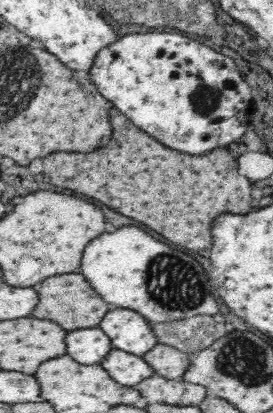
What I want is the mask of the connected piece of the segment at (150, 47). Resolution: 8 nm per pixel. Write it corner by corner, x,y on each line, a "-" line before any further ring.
170,32
126,34
96,53
89,78
99,93
113,102
138,129
148,132
168,148
188,154
206,154
236,142
248,128
254,110
250,85
242,78
232,58
191,38

